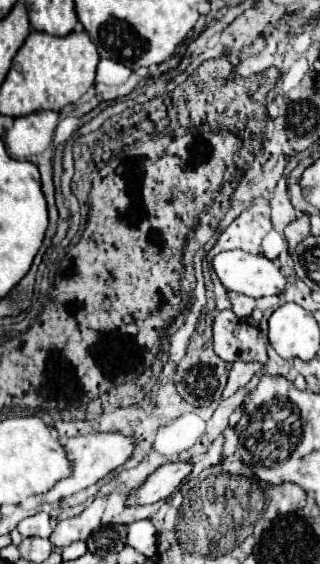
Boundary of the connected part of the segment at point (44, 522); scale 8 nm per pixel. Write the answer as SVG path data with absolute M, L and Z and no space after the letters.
M39 512L35 516L29 516L25 518L23 522L19 522L17 530L21 532L23 538L27 536L39 536L39 538L49 538L51 532L53 532L53 526L51 526L51 516L45 514L45 512Z

